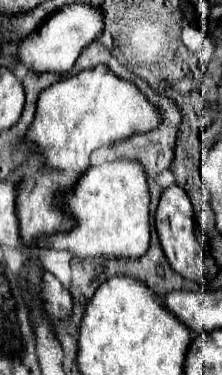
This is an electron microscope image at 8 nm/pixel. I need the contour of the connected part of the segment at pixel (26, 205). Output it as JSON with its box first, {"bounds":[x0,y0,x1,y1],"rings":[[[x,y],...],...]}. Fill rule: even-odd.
{"bounds":[16,66,160,246],"rings":[[[96,66],[92,70],[78,72],[70,78],[64,78],[64,80],[52,84],[50,88],[42,90],[38,96],[38,108],[36,108],[34,122],[26,136],[34,144],[34,152],[44,158],[44,166],[34,176],[26,176],[20,180],[20,192],[18,192],[18,200],[16,200],[18,216],[20,216],[20,234],[26,240],[26,244],[30,246],[36,240],[36,236],[60,232],[72,224],[72,220],[68,216],[64,216],[64,212],[60,208],[56,208],[56,196],[64,194],[64,192],[68,192],[68,188],[72,188],[72,184],[88,168],[90,154],[96,148],[112,146],[118,140],[130,138],[138,132],[148,132],[148,130],[156,128],[158,124],[160,124],[160,112],[144,98],[144,94],[132,82],[126,82],[126,80],[120,80],[118,76],[114,76],[106,66]]]}

